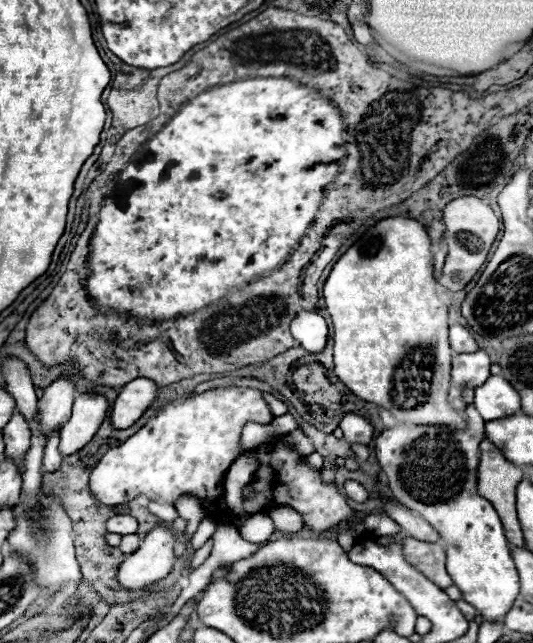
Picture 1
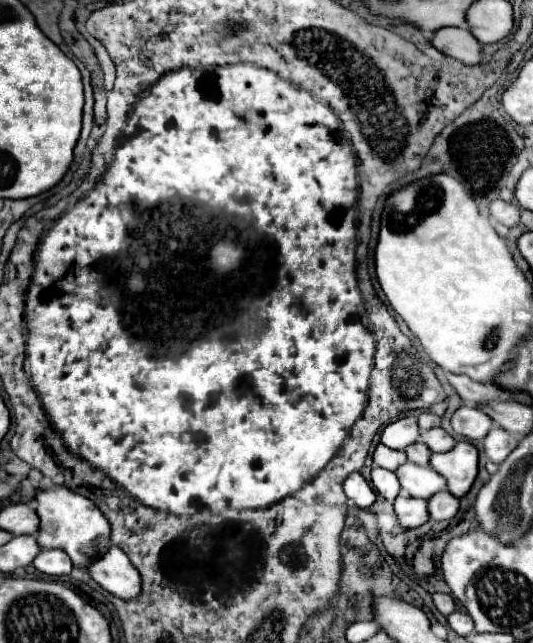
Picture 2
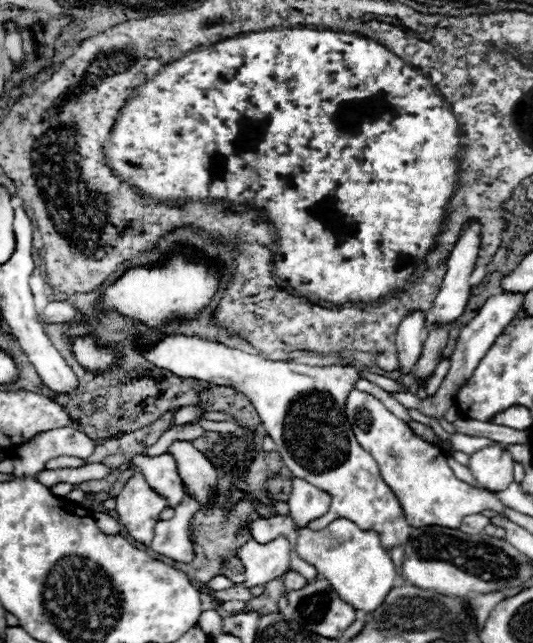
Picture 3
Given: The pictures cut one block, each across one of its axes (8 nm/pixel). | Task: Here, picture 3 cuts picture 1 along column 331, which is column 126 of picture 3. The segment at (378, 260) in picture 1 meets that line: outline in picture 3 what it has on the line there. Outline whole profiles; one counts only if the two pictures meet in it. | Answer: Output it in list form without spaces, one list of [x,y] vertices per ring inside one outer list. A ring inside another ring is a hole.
[[[180,254],[172,256],[162,268],[132,268],[118,282],[106,288],[104,304],[116,308],[120,314],[144,322],[148,328],[158,328],[170,314],[190,318],[204,308],[218,290],[218,270],[208,266],[204,260],[188,262]]]

